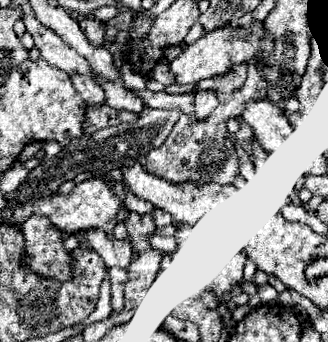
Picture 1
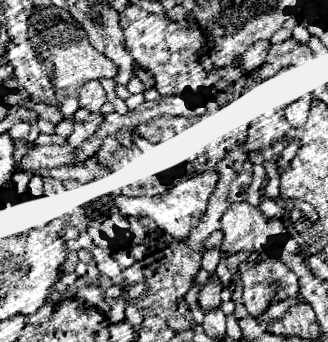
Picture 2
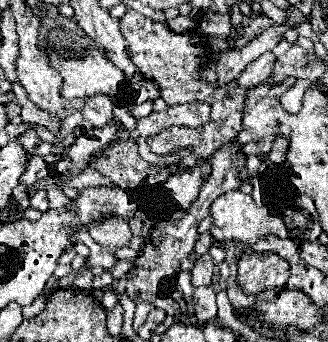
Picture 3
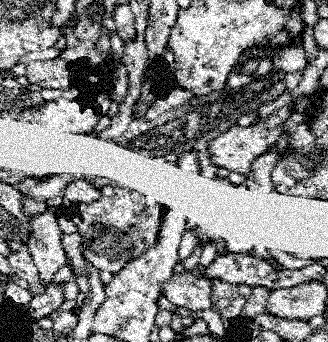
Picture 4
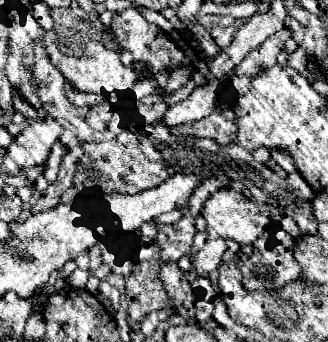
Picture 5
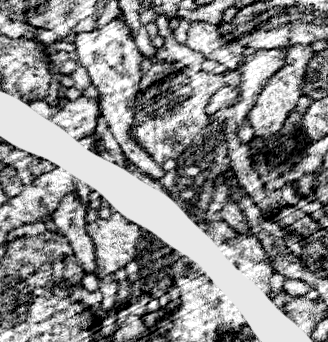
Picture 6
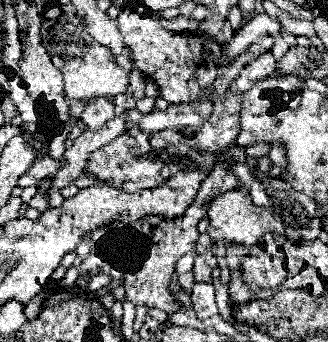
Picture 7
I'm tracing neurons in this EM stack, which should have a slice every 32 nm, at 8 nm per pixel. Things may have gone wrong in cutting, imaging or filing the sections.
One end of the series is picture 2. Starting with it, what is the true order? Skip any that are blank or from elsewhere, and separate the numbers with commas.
2, 3, 7, 5, 1, 4, 6

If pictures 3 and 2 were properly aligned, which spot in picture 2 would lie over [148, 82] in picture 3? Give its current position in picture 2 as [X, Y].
[143, 72]

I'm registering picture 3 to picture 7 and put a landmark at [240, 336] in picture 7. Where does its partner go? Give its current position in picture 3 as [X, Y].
[240, 336]

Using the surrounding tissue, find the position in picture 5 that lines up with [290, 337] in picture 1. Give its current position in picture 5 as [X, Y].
[56, 323]

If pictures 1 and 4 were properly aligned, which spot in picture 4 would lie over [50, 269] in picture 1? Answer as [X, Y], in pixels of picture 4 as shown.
[317, 161]

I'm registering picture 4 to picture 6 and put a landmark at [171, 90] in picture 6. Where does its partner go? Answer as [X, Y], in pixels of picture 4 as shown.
[105, 240]

